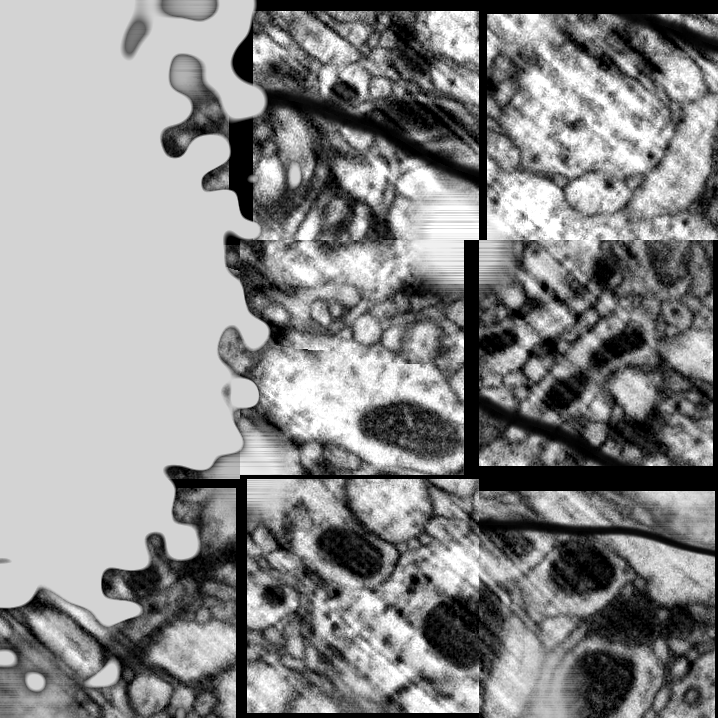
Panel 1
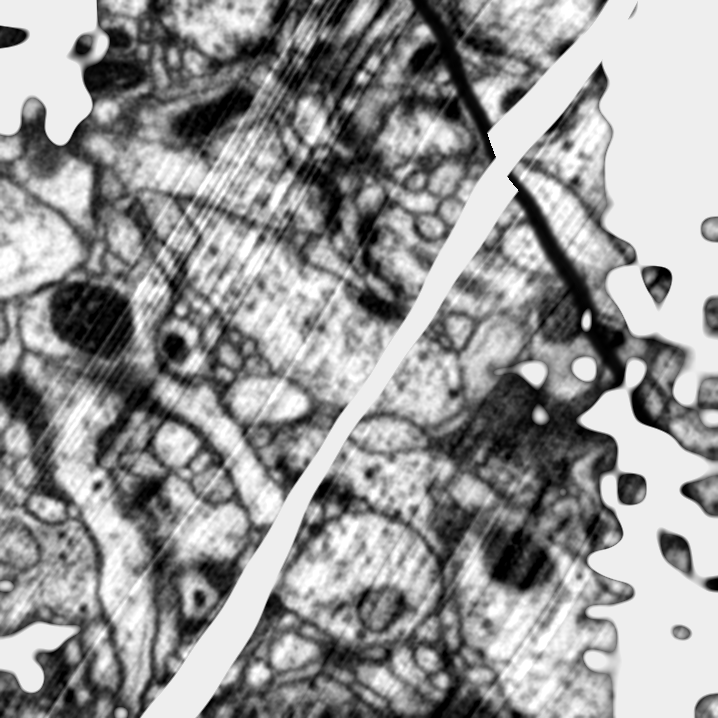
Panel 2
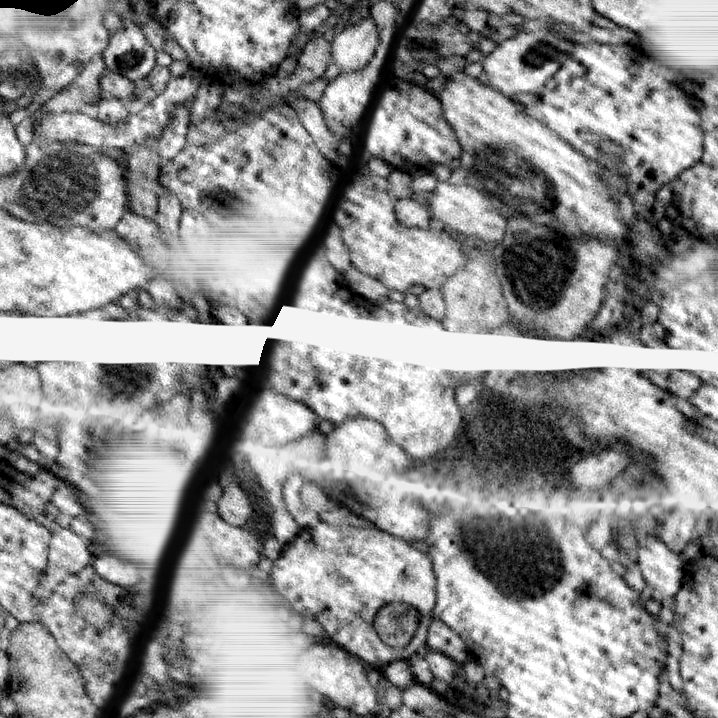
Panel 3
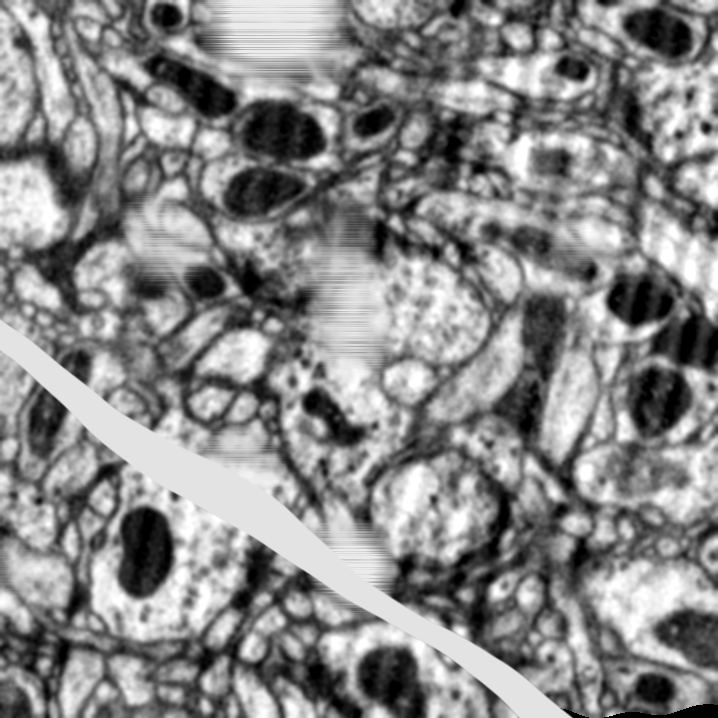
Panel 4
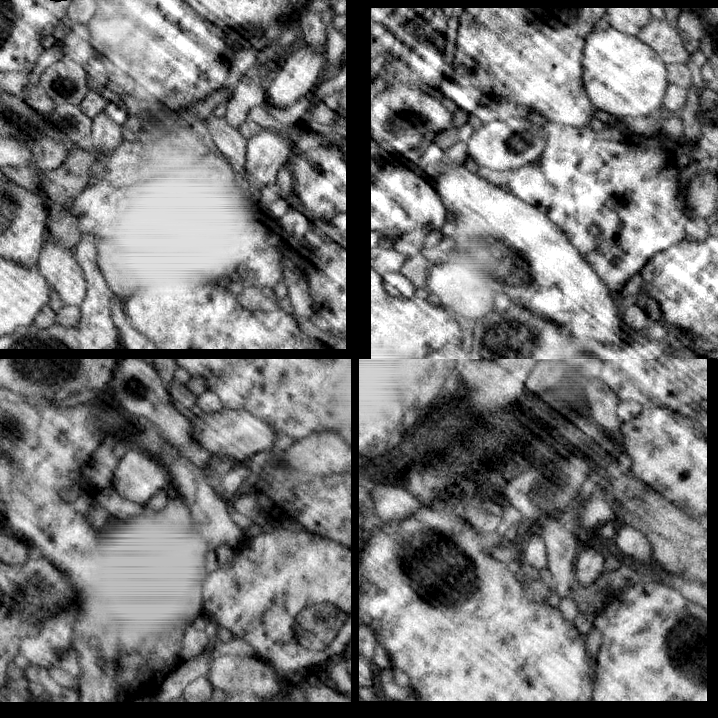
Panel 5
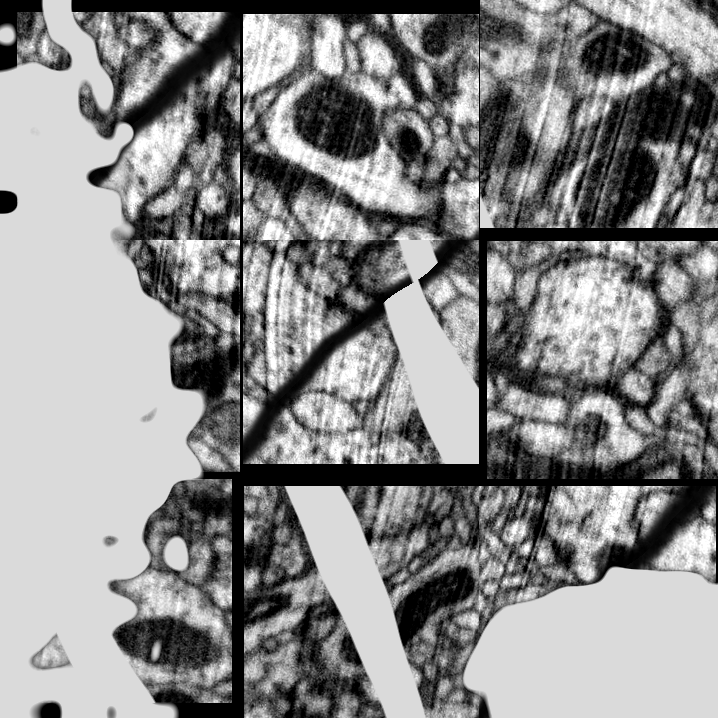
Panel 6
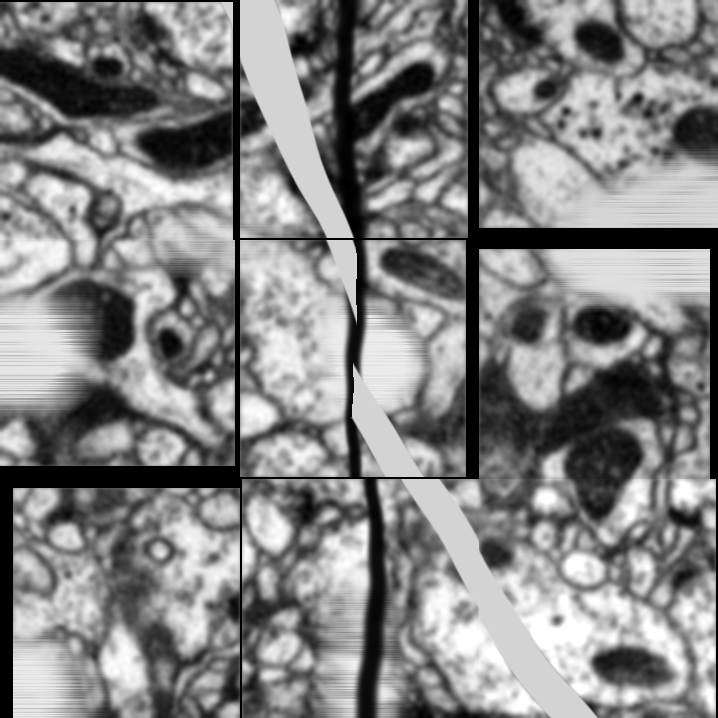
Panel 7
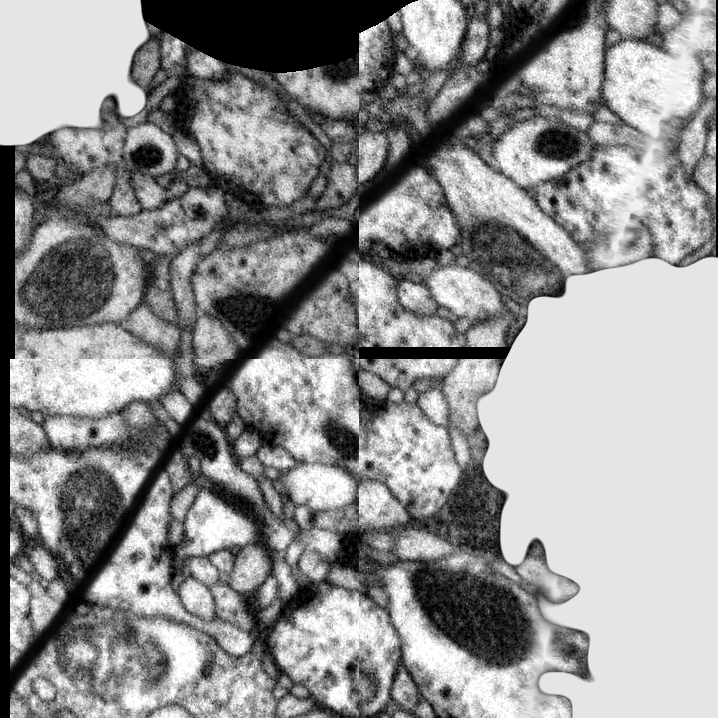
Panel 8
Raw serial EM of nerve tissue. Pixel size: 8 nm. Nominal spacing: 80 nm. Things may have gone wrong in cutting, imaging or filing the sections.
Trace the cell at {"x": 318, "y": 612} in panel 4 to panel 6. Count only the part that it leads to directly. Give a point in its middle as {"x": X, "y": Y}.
{"x": 546, "y": 408}

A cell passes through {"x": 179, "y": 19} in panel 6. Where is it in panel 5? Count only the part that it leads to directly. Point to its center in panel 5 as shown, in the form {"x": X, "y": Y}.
{"x": 140, "y": 475}

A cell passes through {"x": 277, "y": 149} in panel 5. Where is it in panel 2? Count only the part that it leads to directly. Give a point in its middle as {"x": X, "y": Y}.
{"x": 311, "y": 122}

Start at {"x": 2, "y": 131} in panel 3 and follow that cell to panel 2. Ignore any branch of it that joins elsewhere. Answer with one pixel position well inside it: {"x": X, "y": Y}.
{"x": 3, "y": 144}

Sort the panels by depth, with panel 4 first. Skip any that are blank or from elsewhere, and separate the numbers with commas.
4, 1, 6, 7, 2, 5, 3, 8

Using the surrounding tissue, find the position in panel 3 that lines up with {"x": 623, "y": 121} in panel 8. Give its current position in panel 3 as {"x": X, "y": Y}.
{"x": 610, "y": 21}

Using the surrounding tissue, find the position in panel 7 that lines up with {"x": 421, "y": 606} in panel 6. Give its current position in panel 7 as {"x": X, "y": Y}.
{"x": 372, "y": 107}

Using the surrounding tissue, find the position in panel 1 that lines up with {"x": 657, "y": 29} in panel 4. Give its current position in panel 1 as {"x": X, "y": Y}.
{"x": 349, "y": 553}

